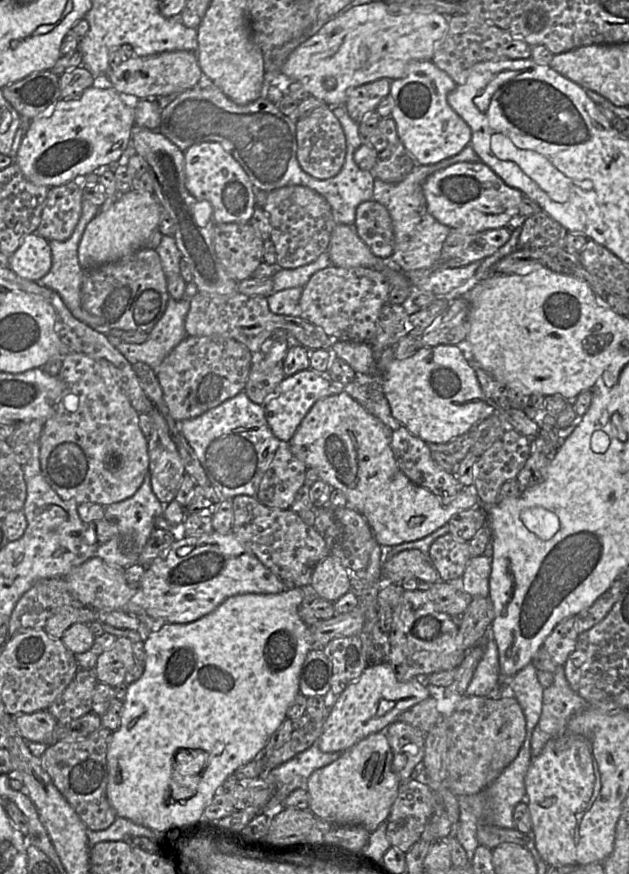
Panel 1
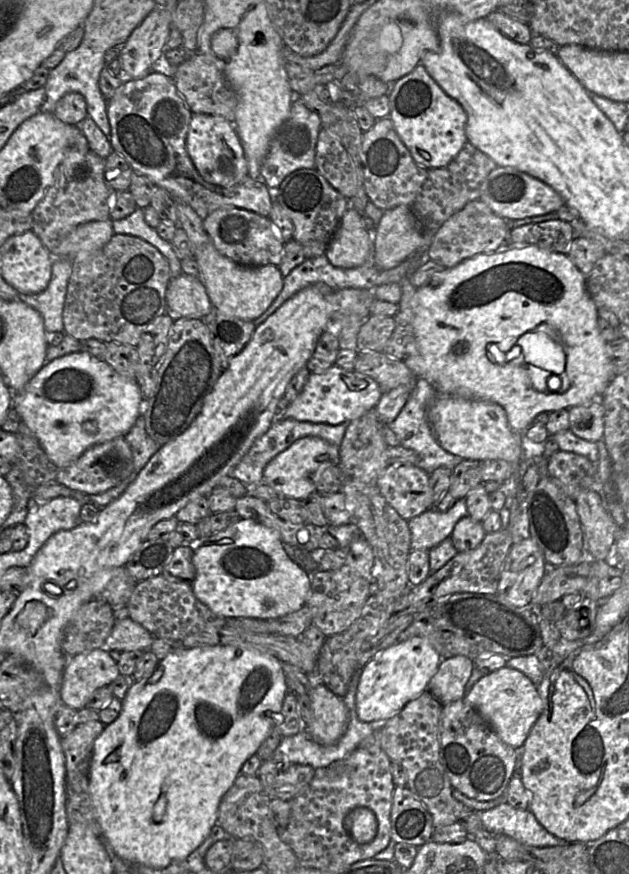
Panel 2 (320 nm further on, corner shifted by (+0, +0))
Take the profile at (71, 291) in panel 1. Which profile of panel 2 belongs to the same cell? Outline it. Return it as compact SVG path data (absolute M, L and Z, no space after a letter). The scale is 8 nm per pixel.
M54 258L47 288L38 294L18 294L18 300L40 313L46 334L64 331L62 315L71 273L70 260Z

